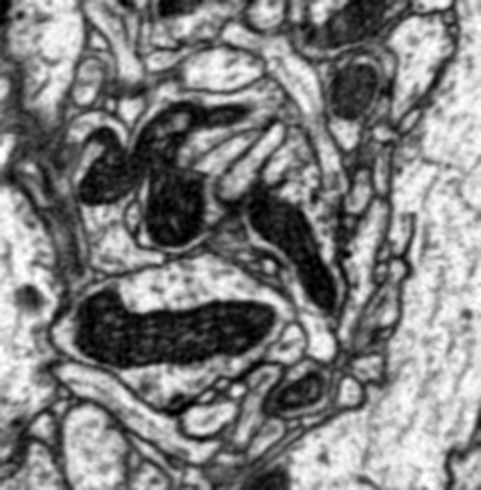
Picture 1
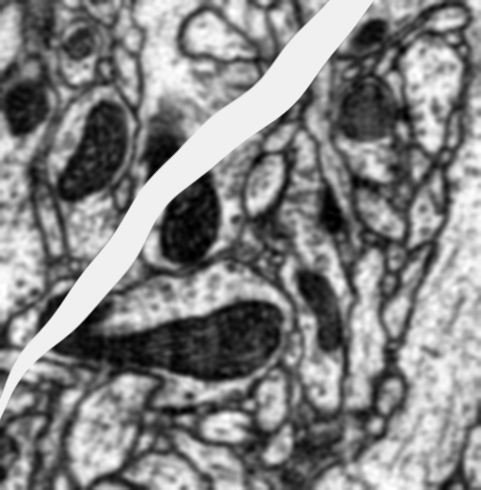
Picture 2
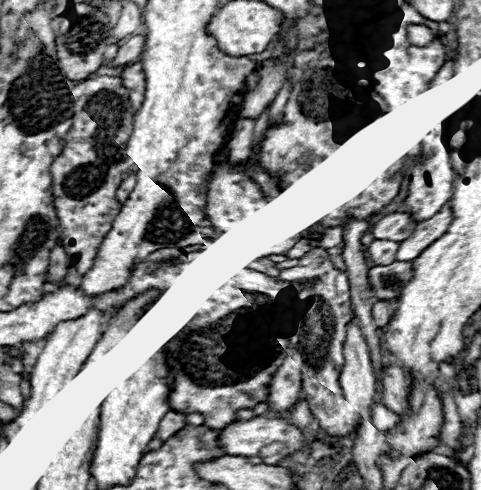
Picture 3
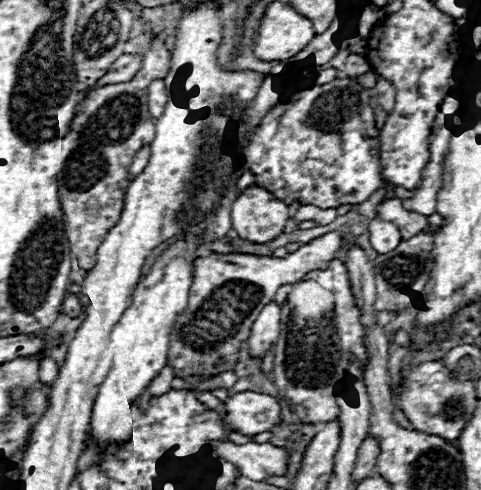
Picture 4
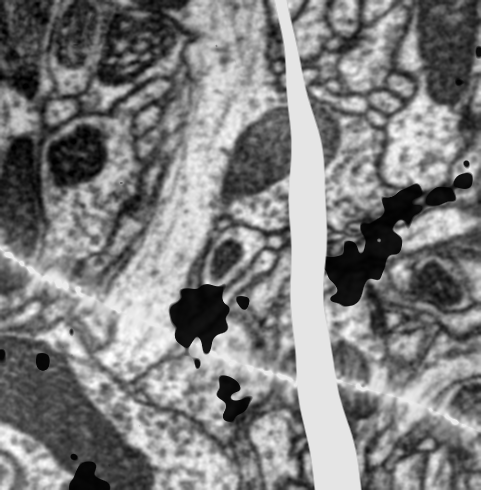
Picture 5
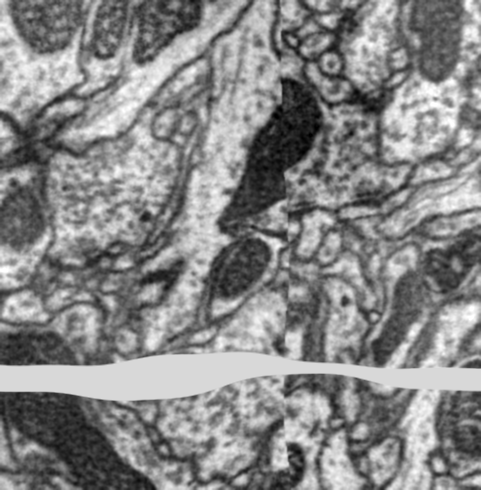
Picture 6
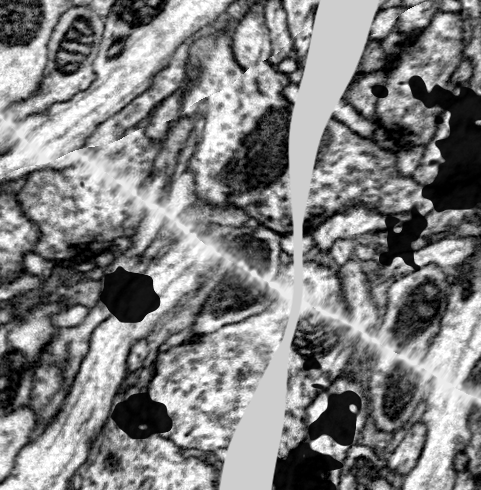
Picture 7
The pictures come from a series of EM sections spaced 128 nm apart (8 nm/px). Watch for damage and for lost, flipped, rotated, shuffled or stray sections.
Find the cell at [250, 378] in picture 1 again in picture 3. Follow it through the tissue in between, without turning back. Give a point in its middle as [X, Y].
[287, 388]

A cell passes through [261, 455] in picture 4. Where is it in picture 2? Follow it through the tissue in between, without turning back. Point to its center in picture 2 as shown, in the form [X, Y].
[226, 471]

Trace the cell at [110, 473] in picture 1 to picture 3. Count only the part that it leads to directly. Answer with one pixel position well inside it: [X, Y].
[131, 414]

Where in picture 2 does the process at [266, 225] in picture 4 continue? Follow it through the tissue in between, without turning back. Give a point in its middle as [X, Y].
[267, 181]

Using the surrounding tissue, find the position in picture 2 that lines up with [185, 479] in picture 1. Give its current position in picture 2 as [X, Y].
[182, 476]

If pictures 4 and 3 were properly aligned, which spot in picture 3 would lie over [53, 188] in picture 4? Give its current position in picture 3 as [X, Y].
[51, 168]

